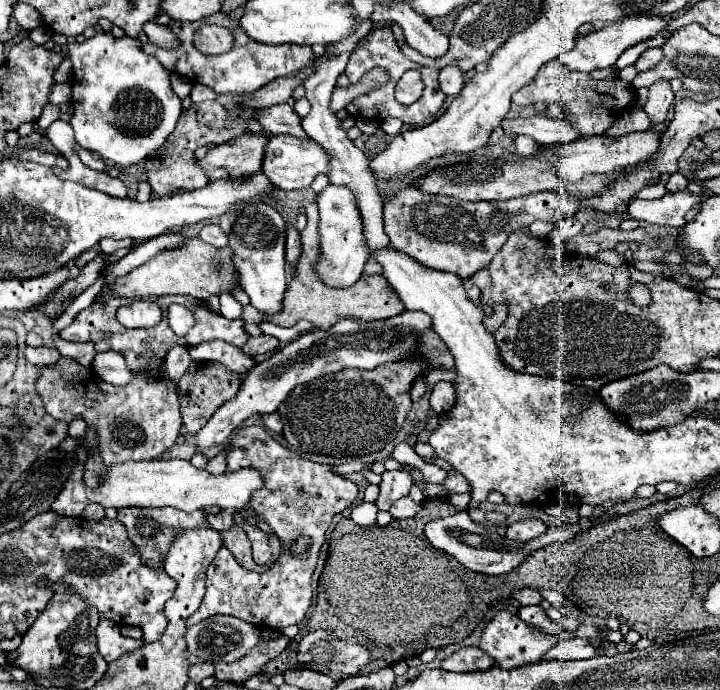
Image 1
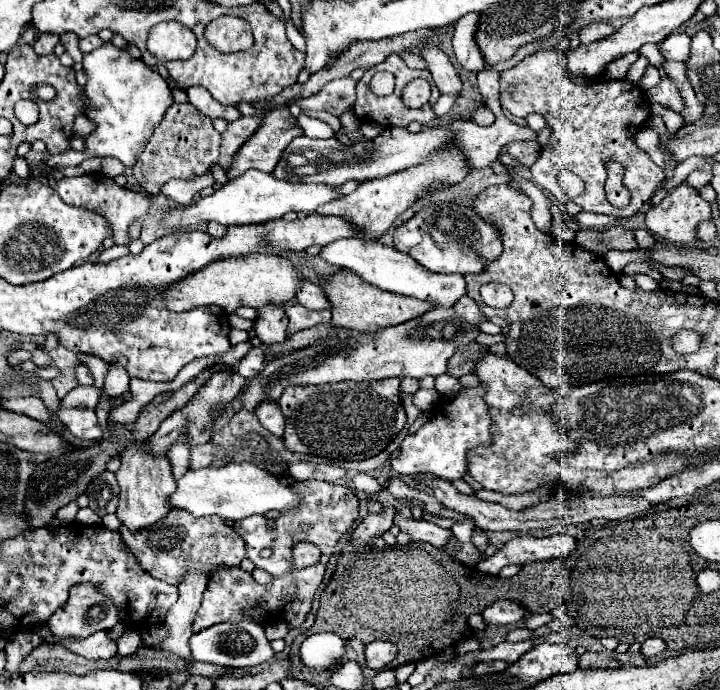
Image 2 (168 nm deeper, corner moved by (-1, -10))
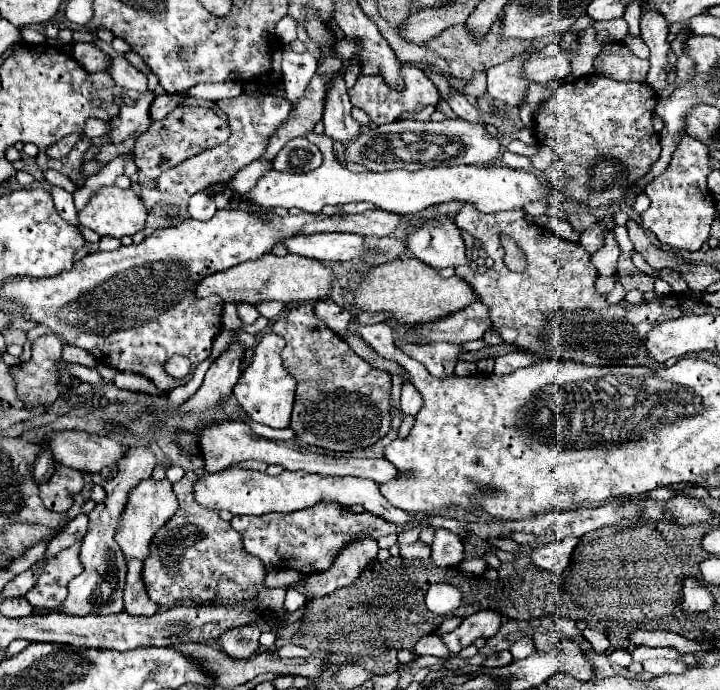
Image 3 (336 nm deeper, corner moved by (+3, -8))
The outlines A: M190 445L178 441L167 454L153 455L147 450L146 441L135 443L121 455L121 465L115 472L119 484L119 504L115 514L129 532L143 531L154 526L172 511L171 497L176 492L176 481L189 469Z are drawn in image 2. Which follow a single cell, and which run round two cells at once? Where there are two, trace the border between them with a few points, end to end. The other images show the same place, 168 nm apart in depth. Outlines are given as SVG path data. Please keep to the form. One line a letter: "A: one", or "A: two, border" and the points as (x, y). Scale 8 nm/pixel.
A: two, border (167, 454), (171, 475), (175, 481)

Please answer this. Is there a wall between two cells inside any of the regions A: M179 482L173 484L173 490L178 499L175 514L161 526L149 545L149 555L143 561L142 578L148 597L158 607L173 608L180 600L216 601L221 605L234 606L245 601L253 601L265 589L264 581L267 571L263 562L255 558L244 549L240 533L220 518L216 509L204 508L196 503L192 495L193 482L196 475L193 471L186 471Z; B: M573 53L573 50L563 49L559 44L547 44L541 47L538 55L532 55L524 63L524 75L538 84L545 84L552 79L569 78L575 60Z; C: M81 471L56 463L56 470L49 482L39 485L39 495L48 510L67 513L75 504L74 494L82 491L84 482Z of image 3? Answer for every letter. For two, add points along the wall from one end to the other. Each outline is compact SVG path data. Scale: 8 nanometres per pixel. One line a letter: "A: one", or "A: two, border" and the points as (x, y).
A: one
B: one
C: one

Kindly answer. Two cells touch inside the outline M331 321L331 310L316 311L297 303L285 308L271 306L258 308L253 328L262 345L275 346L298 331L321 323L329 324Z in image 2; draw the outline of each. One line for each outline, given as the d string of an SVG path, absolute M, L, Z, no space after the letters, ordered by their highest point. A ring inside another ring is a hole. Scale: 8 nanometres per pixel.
M292 304L292 306L285 307L285 314L288 316L288 326L286 329L287 337L292 336L298 331L312 328L321 323L329 324L332 321L331 310L312 310L302 306L302 304Z
M263 307L257 309L257 318L254 324L255 334L262 345L281 344L286 340L288 316L283 307Z

